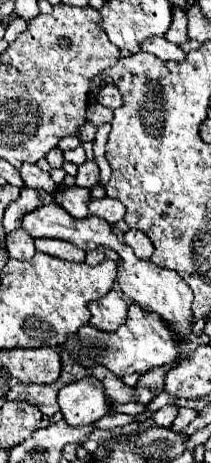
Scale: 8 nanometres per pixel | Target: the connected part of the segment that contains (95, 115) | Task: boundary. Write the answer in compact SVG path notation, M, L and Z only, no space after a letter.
M91 101L89 111L87 111L87 121L93 123L95 127L99 127L101 123L111 123L111 115L113 115L111 109L107 109L107 107L103 107L103 105Z

